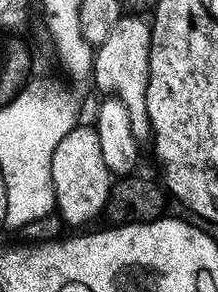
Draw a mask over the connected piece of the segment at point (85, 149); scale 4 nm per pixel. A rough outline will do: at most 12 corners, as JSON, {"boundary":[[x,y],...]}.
{"boundary":[[93,126],[51,158],[57,214],[82,225],[103,212],[112,176]]}

